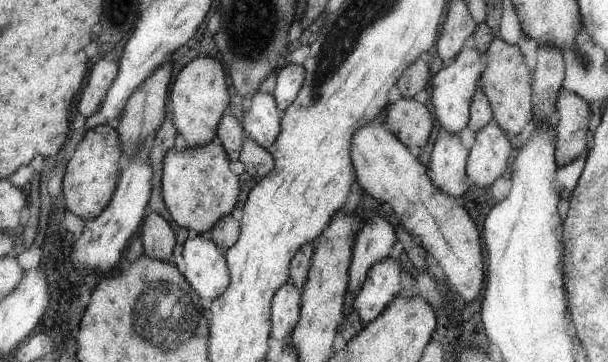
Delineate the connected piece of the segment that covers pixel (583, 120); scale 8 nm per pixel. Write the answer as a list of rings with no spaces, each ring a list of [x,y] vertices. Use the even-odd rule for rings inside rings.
[[[564,87],[557,94],[556,109],[558,121],[557,164],[567,166],[587,150],[587,124],[589,124],[589,104],[584,97],[567,92]]]

